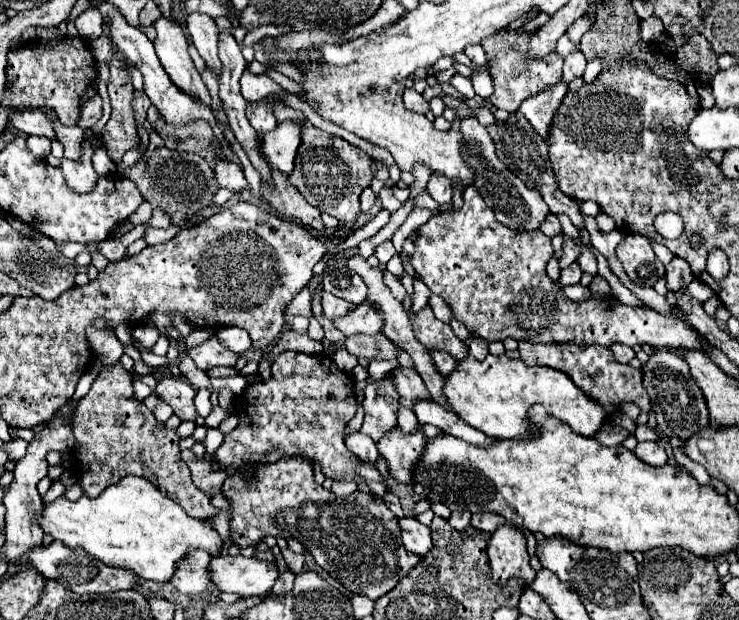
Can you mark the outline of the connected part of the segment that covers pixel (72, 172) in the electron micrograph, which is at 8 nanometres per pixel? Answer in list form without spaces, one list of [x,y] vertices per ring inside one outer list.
[[[83,141],[83,161],[61,159],[61,171],[65,175],[65,181],[67,181],[69,189],[75,193],[81,193],[81,195],[91,193],[97,185],[99,175],[95,173],[93,165],[91,165],[91,155],[93,155],[91,143]]]

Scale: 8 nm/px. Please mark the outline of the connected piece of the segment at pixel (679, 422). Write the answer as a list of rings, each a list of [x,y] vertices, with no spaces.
[[[655,349],[649,355],[649,361],[641,367],[641,371],[643,371],[643,387],[651,397],[657,429],[663,437],[677,435],[681,439],[689,439],[691,435],[699,433],[709,425],[709,409],[703,391],[693,379],[689,365],[683,357],[679,357],[675,351],[669,349]]]

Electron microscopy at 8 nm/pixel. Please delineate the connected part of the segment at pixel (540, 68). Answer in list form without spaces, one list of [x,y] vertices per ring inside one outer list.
[[[509,31],[503,35],[491,35],[481,43],[487,57],[493,61],[491,69],[489,69],[491,77],[493,77],[493,85],[495,85],[495,91],[491,95],[491,103],[497,109],[505,109],[509,113],[515,113],[525,99],[535,97],[543,89],[553,87],[561,81],[563,57],[559,57],[557,53],[543,57],[543,61],[535,61],[531,65],[531,69],[523,69],[523,57],[527,55],[527,41],[529,41],[529,35],[521,35],[519,31]]]

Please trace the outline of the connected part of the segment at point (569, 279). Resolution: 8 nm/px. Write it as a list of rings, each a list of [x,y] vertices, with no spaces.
[[[573,263],[567,269],[561,269],[561,277],[559,277],[561,285],[573,285],[573,283],[579,283],[579,279],[581,279],[581,267],[579,267],[579,263]]]

